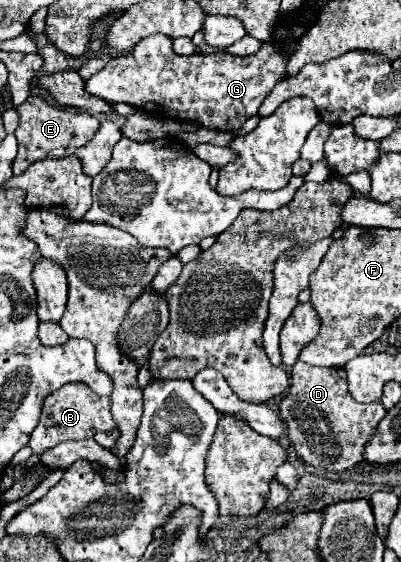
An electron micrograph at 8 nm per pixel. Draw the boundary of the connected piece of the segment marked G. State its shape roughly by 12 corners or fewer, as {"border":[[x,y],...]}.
{"border":[[152,34],[86,90],[156,118],[238,130],[286,78],[250,56],[180,56]]}

